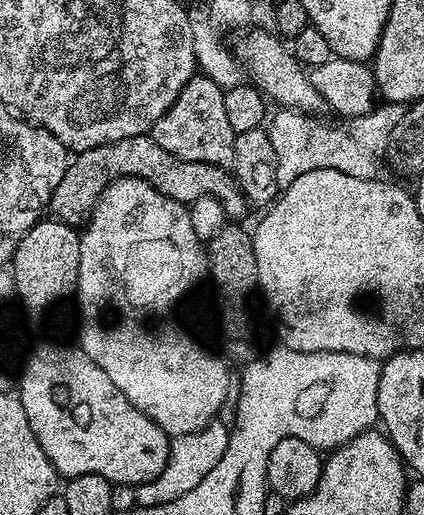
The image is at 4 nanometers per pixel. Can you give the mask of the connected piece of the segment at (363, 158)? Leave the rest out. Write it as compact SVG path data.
M383 103L376 112L380 126L372 133L364 134L369 122L367 117L353 117L349 120L328 124L309 113L295 109L279 109L269 119L266 131L277 158L277 184L279 189L286 189L306 170L339 170L351 177L370 178L375 175L374 162L378 156L385 155L389 144L390 130L405 117L407 105Z

